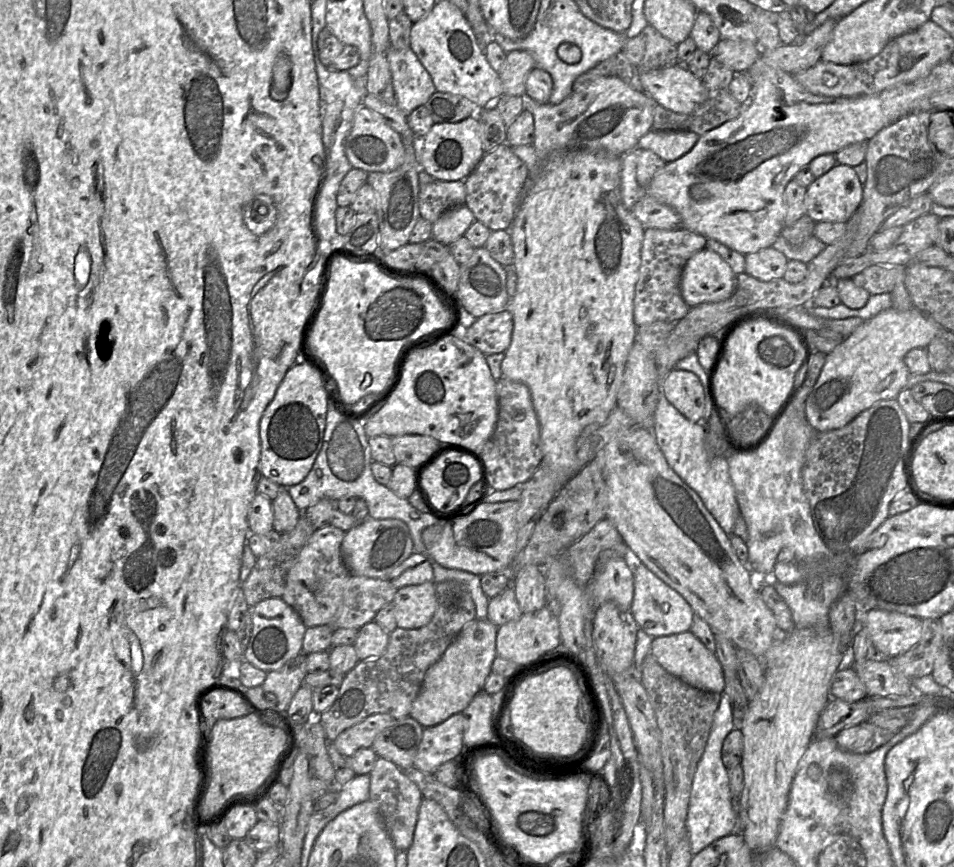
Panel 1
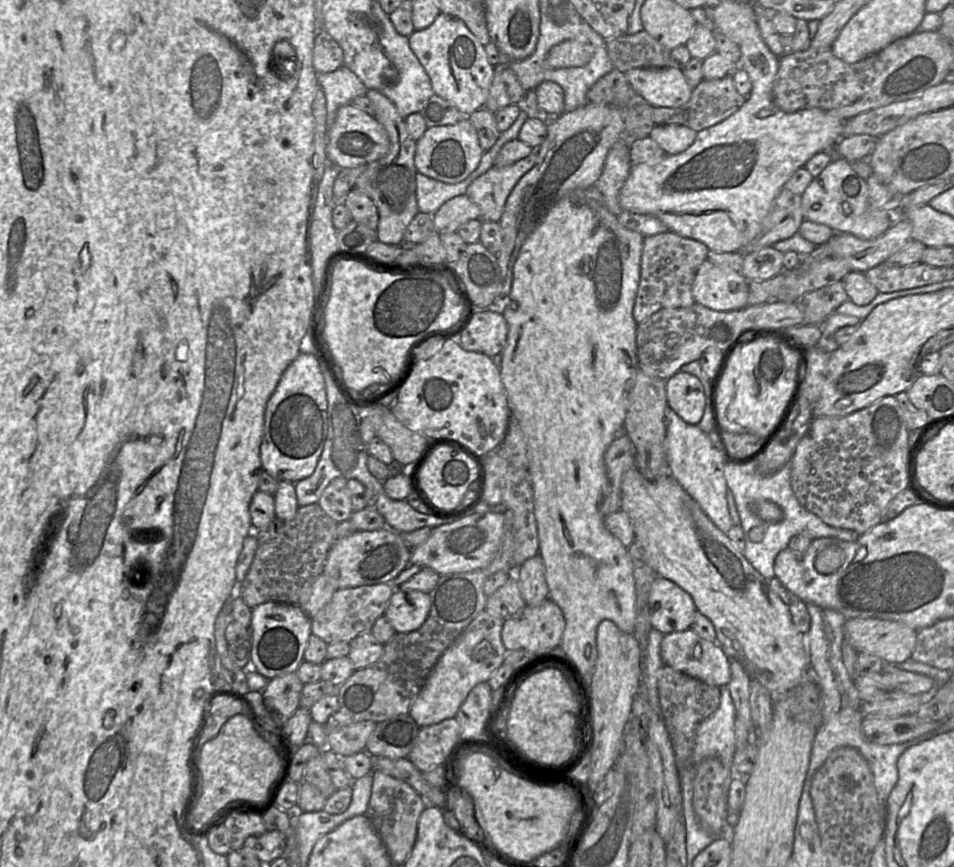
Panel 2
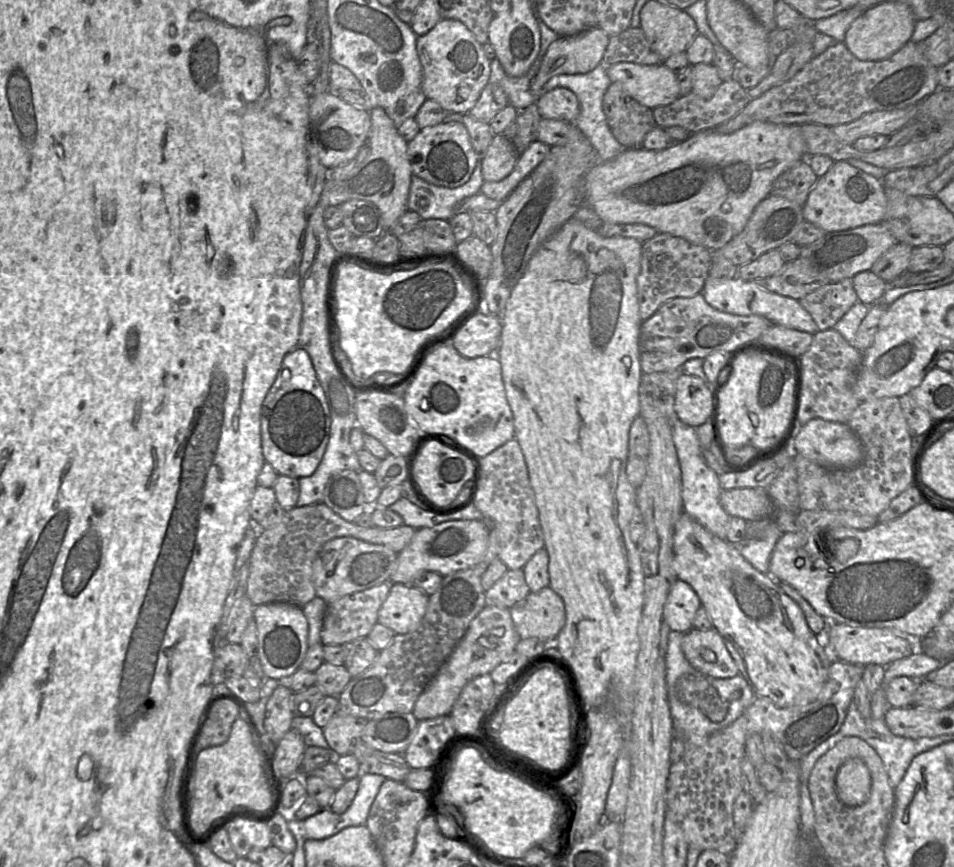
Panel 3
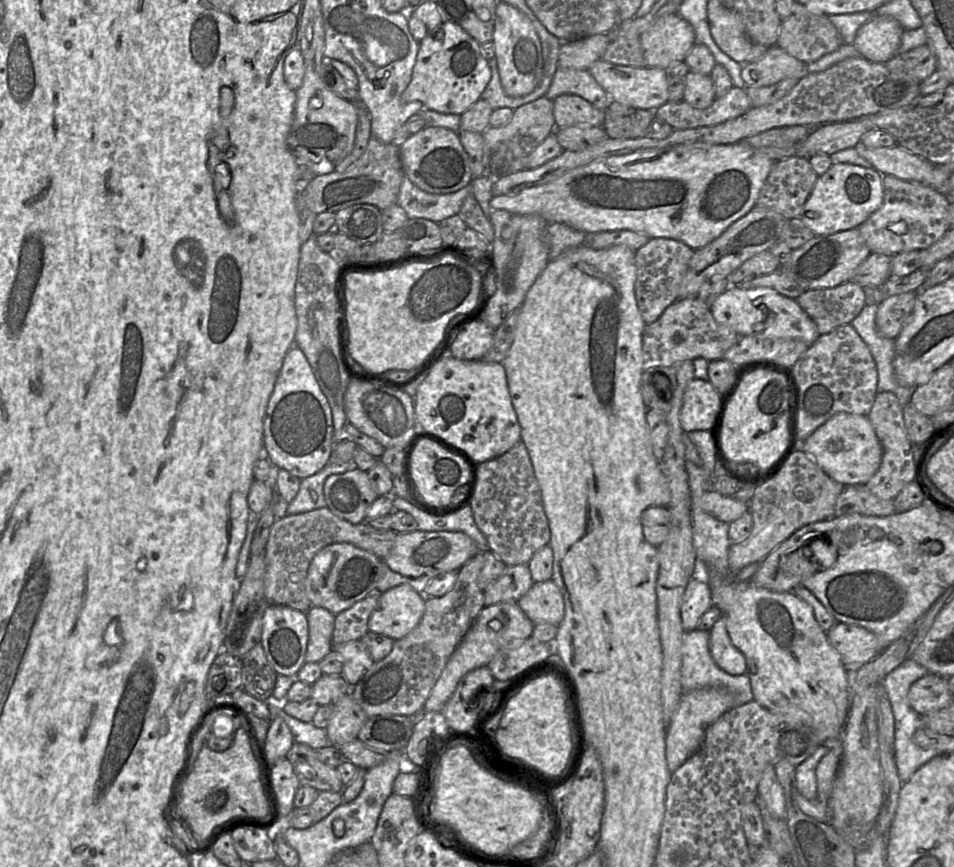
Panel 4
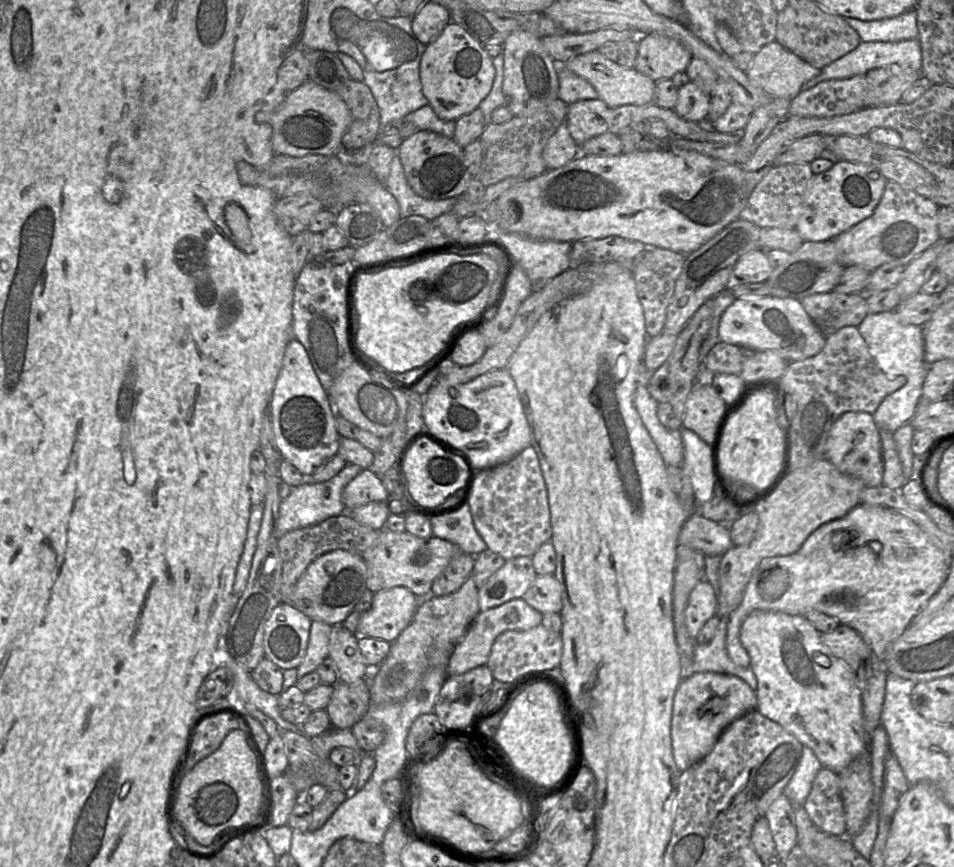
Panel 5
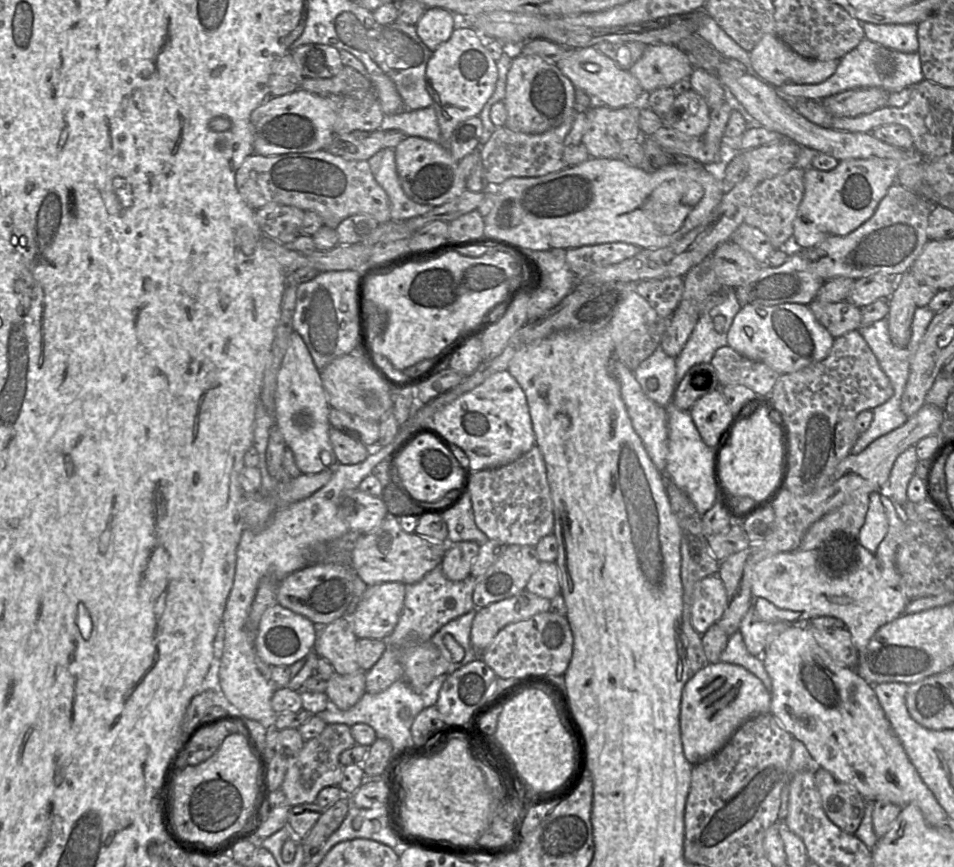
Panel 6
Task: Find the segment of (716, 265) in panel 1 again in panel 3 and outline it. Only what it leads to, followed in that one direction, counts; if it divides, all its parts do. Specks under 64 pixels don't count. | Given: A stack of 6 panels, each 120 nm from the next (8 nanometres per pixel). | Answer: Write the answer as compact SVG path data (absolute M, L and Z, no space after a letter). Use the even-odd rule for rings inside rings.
M707 277L702 295L706 302L715 309L736 315L761 315L773 324L815 334L818 330L811 315L802 307L799 300L770 292L753 281L746 281L739 277L721 280Z

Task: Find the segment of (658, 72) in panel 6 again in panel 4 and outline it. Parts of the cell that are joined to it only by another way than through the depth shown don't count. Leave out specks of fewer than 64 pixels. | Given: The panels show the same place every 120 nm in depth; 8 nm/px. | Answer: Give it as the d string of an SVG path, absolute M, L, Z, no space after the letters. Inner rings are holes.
M678 12L657 18L639 39L646 67L661 69L684 61L696 43L693 27Z

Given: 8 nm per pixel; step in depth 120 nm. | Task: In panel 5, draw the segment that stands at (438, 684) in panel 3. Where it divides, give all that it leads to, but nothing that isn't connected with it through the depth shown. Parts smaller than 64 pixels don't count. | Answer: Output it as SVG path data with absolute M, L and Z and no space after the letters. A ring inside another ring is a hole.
M522 598L513 599L497 607L480 611L454 647L447 665L448 676L461 675L476 667L486 665L492 645L501 633L509 630L526 631L532 629L540 625L542 619L543 614L529 606Z

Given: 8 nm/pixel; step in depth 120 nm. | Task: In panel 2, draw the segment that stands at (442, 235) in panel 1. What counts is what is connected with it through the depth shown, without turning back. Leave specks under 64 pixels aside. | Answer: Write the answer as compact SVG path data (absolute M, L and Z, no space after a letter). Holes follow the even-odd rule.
M466 194L445 202L433 215L434 230L439 234L456 232L464 223L481 219L481 209Z

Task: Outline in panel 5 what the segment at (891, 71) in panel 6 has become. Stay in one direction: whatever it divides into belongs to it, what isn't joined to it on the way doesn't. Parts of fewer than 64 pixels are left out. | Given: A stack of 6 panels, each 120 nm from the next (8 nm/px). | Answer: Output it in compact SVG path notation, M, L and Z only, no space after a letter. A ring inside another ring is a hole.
M918 38L898 42L861 42L854 50L833 61L821 69L819 75L811 78L802 85L807 90L819 82L832 79L846 79L856 75L866 75L870 70L890 64L898 64L902 68L922 72L922 49Z

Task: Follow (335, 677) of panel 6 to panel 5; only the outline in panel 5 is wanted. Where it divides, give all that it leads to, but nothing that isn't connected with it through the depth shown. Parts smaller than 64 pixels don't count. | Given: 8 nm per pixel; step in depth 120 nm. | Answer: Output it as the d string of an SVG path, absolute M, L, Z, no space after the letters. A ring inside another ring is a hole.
M368 678L352 683L338 682L326 707L332 728L352 729L370 708Z

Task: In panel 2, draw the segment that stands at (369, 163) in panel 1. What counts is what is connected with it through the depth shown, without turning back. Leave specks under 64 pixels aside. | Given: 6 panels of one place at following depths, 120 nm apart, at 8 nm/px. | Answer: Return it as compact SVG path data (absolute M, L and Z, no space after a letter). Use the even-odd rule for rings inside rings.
M351 103L338 109L335 121L328 130L326 155L331 162L341 168L367 165L385 156L389 147L388 134L375 117L368 115Z

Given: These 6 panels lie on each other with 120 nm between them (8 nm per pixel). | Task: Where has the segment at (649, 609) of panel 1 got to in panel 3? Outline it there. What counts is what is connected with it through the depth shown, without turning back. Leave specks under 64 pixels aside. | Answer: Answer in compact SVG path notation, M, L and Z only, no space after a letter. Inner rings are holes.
M677 580L671 586L663 609L663 620L672 631L686 633L693 629L693 621L701 601L693 588Z

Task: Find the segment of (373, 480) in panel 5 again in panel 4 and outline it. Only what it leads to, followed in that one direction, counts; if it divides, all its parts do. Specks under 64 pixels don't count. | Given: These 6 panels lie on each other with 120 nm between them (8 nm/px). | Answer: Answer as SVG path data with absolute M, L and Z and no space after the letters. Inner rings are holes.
M358 468L330 475L324 482L323 494L326 507L353 524L366 522L367 509L379 497L367 472Z

